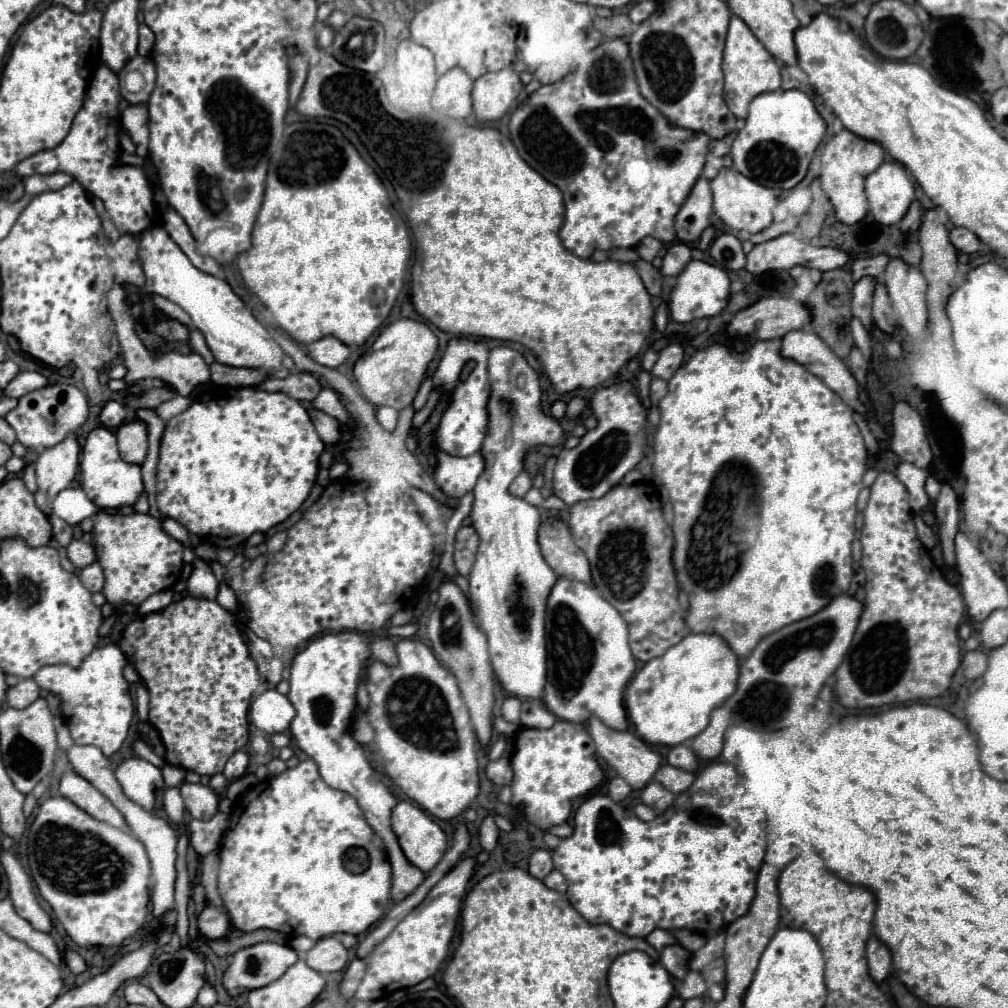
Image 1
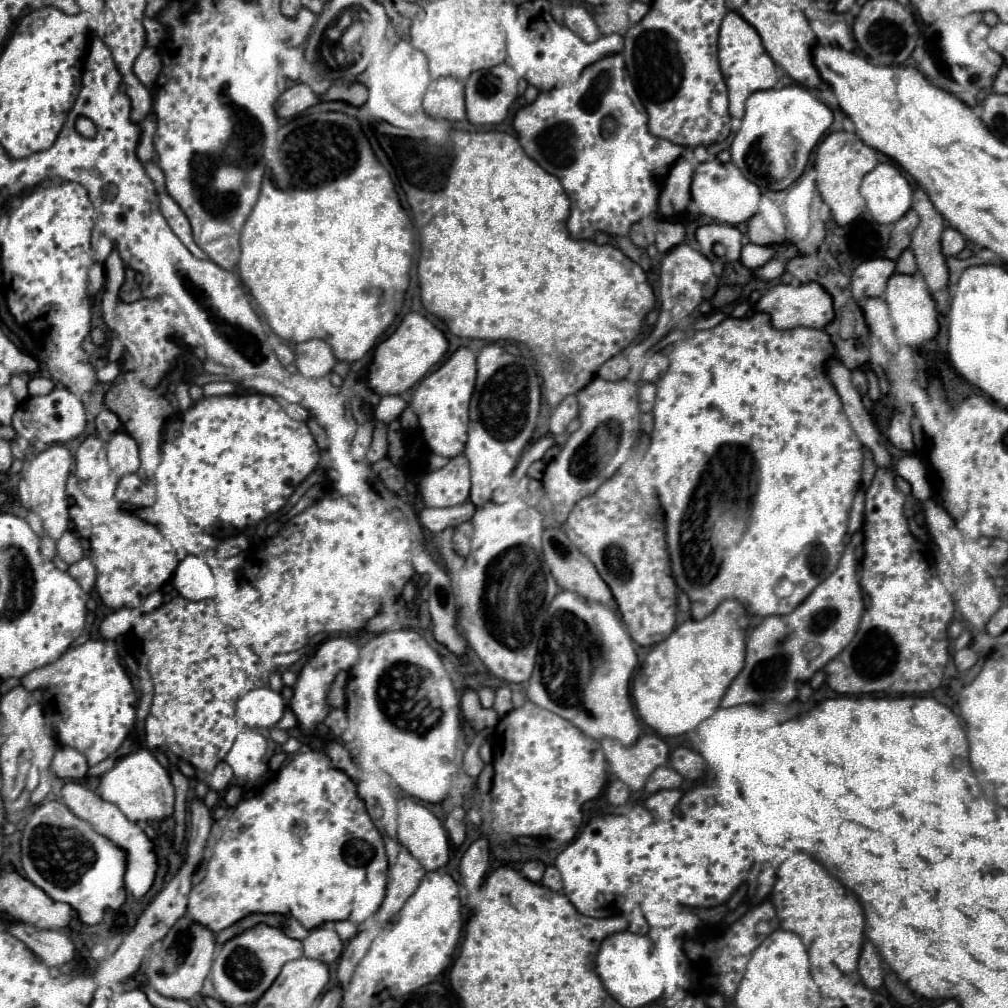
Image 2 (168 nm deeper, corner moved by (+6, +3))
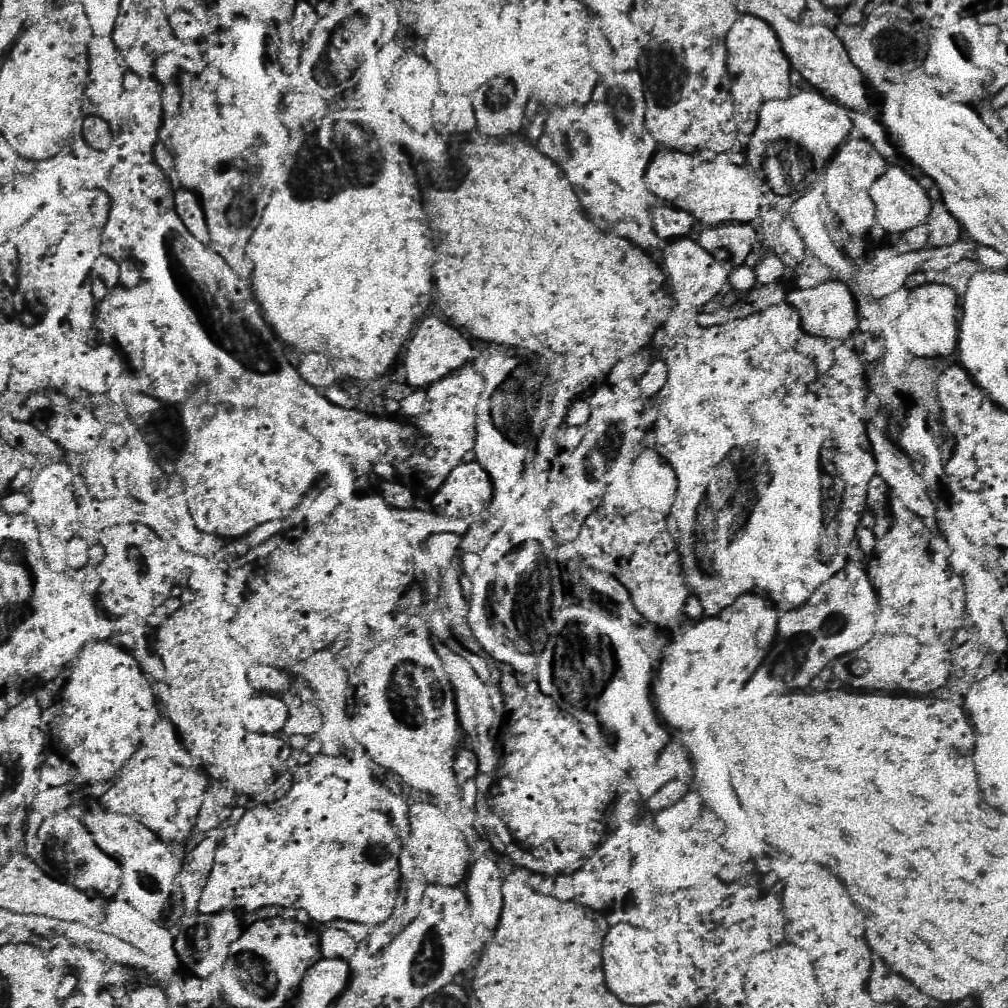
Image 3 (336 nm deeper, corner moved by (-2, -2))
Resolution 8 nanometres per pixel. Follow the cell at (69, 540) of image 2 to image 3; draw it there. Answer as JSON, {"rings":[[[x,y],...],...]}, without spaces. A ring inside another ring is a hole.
{"rings":[[[73,536],[67,542],[67,562],[71,568],[83,568],[89,562],[89,544],[83,538]]]}

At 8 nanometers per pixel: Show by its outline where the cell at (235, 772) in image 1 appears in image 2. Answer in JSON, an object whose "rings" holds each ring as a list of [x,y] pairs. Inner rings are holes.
{"rings":[[[223,761],[215,767],[215,771],[213,771],[213,773],[209,775],[209,779],[207,779],[209,789],[213,789],[213,791],[217,791],[217,793],[225,791],[231,783],[233,783],[233,769],[231,769],[227,763],[223,763]]]}

